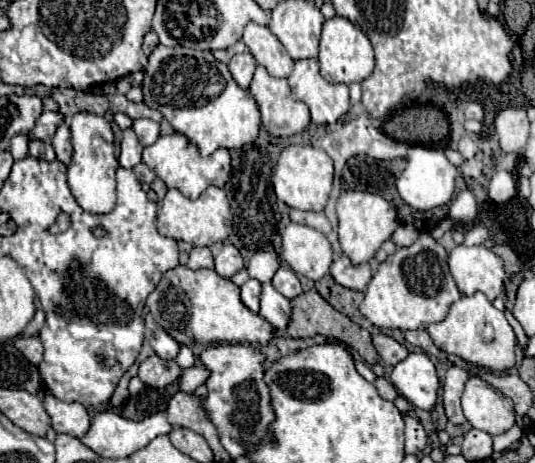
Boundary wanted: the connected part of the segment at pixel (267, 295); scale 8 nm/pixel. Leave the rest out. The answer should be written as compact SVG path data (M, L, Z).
M263 283L261 285L261 309L259 309L259 315L265 317L273 327L281 329L281 327L287 325L289 313L291 313L289 299L283 297L273 287L273 283Z

